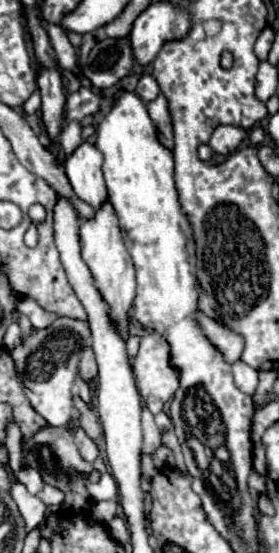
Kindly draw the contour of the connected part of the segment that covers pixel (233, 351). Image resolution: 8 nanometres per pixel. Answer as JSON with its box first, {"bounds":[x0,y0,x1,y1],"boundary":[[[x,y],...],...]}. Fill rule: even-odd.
{"bounds":[194,310,244,364],"boundary":[[[200,310],[194,314],[194,318],[196,318],[196,322],[200,324],[204,336],[212,342],[212,346],[214,346],[216,350],[220,350],[220,354],[224,356],[224,360],[226,360],[228,364],[234,364],[236,360],[240,360],[240,354],[242,354],[242,350],[244,350],[244,340],[242,340],[242,336],[230,332],[230,330],[224,328],[222,324],[218,324],[218,322],[214,322],[212,318],[208,318],[206,314],[202,314]]]}

